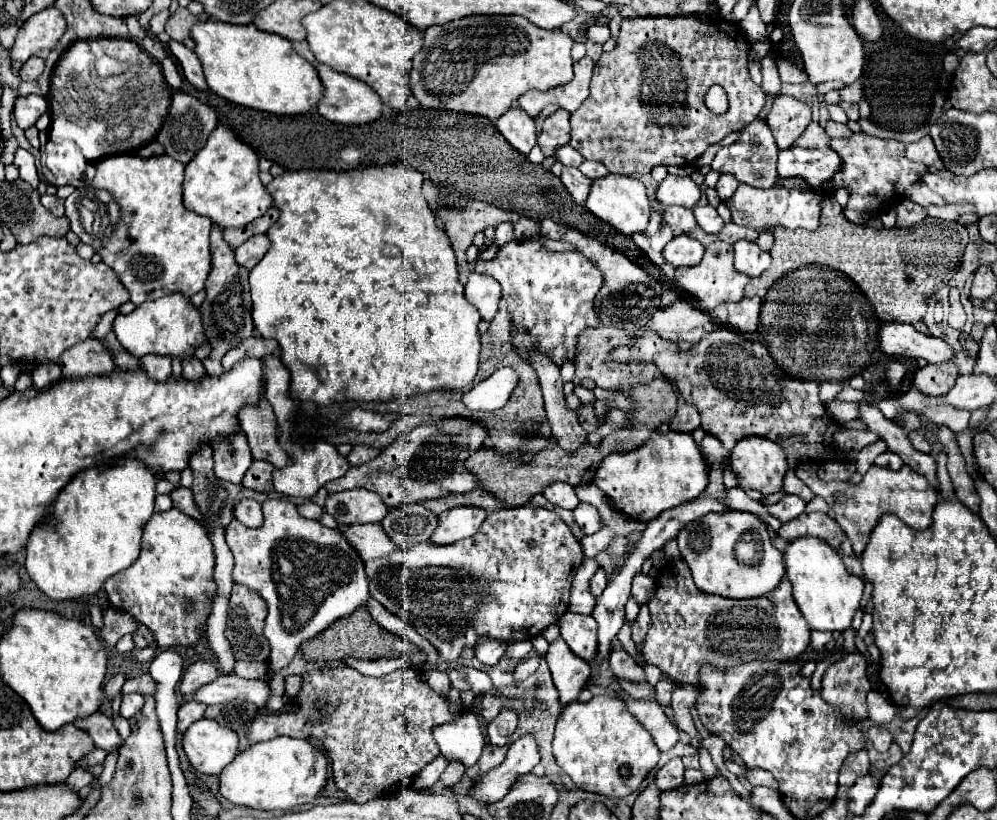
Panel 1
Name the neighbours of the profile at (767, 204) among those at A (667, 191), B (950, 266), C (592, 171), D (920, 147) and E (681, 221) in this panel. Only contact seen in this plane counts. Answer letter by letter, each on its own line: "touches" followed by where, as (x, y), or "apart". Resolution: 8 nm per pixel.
A: apart
B: touches (804, 229)
C: apart
D: apart
E: apart

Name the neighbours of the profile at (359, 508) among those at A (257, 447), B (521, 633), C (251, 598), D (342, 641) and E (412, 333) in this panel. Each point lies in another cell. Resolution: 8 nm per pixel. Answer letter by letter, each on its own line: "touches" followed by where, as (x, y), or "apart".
A: apart
B: touches (359, 523)
C: apart
D: apart
E: apart

